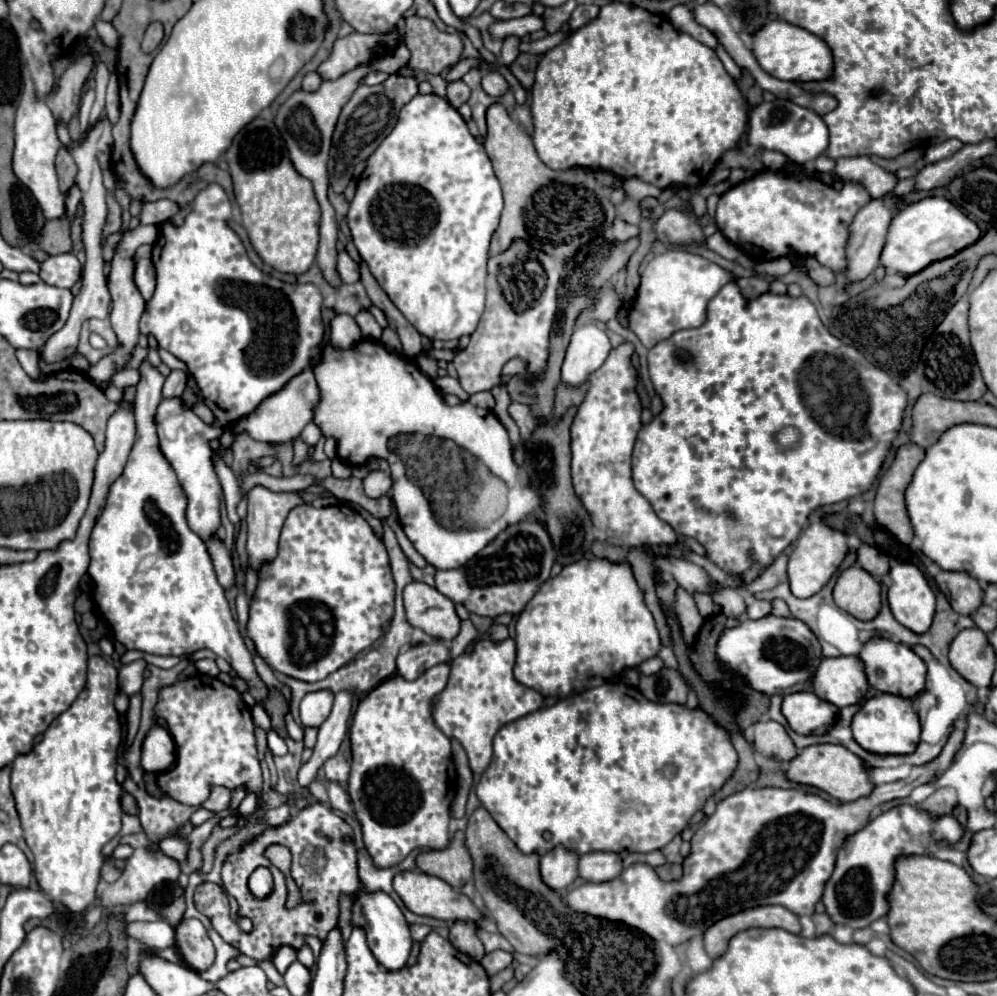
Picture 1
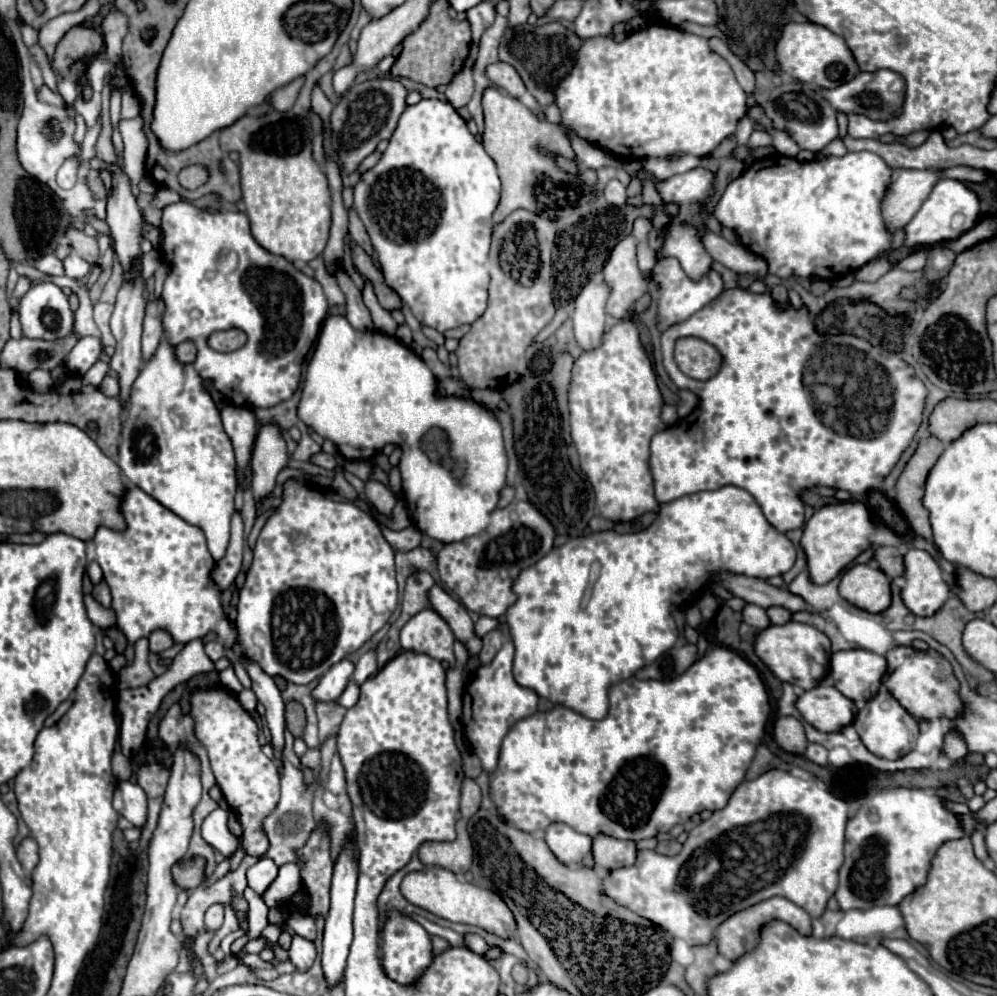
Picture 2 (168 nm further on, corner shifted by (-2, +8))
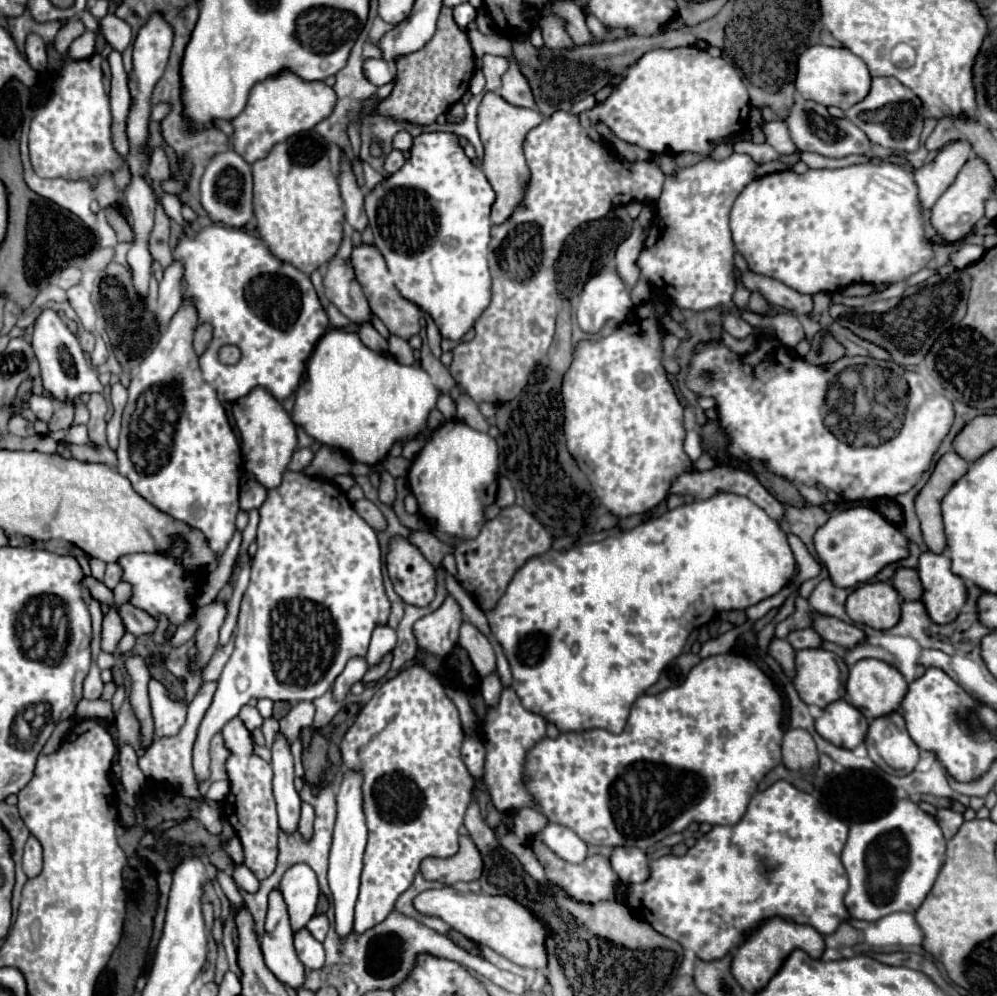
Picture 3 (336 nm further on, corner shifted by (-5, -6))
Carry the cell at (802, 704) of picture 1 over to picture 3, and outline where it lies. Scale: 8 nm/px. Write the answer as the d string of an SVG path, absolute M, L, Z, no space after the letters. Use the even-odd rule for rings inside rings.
M837 699L823 709L823 715L815 719L817 733L829 743L845 749L855 749L865 739L869 721L845 699Z

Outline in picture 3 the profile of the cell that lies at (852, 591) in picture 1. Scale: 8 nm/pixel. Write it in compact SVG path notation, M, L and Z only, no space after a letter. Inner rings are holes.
M865 583L847 597L847 615L853 623L873 629L891 629L901 619L901 601L889 583Z

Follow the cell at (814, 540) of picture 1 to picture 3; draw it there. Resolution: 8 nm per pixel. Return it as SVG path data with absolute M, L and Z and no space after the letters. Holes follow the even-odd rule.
M849 507L829 517L829 521L817 529L813 547L819 561L827 567L829 579L835 587L855 587L875 577L887 563L895 563L907 557L907 539L897 527L887 523L877 511L869 507Z

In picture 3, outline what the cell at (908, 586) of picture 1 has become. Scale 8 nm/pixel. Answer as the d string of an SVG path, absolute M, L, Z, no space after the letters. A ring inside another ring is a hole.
M925 551L917 565L923 583L923 605L933 623L951 623L965 603L965 585L961 577L951 573L949 555L933 555Z

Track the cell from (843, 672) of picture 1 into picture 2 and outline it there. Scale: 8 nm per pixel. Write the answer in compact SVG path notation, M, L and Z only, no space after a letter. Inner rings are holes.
M866 649L838 651L830 659L834 687L852 701L872 699L886 673L886 659Z

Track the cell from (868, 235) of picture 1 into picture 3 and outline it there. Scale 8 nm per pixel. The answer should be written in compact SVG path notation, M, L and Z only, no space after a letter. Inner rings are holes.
M955 141L947 145L933 163L915 169L915 183L919 187L919 205L929 211L935 201L947 191L947 187L957 179L961 167L969 161L971 147L967 141Z

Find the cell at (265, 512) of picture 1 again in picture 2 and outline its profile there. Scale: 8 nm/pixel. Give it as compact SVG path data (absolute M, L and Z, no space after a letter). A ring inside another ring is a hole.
M262 423L254 439L254 451L250 461L252 493L258 503L274 489L276 475L282 471L282 467L288 465L288 461L290 457L280 427L276 423Z

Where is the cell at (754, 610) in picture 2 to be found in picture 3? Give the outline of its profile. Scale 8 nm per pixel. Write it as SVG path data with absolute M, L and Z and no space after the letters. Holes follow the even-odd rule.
M773 637L773 639L769 641L767 651L769 651L769 655L773 655L773 657L781 663L783 671L787 673L787 677L793 677L793 671L795 671L795 665L793 665L793 653L795 653L795 649L793 649L785 639Z

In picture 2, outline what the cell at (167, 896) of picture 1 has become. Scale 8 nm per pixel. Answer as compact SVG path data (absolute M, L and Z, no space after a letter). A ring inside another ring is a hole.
M192 857L178 861L172 867L174 881L186 889L196 889L204 881L204 869L206 869L206 859L204 857Z

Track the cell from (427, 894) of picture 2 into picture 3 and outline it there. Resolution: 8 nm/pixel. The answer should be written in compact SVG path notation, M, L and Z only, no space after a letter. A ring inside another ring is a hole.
M441 887L419 893L413 899L413 907L421 915L443 919L451 929L463 933L467 939L491 947L521 967L545 969L545 927L541 927L539 919L533 919L531 911L525 911L525 907L513 903L509 897L481 895L471 891L461 893L453 887Z

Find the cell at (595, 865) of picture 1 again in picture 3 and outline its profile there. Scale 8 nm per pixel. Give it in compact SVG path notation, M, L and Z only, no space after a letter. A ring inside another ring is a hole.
M615 847L611 857L611 867L619 875L621 883L643 883L649 877L647 857L637 847Z

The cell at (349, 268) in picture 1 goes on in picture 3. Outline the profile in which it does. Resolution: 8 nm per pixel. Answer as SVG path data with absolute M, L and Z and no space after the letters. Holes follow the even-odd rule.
M359 245L359 247L355 247L353 253L351 253L351 263L355 267L357 281L363 287L363 293L365 293L365 297L369 301L371 311L385 323L385 327L389 329L389 333L399 335L403 339L409 339L411 335L417 335L419 333L419 317L421 317L421 311L419 311L419 307L415 303L409 303L407 299L401 299L399 291L393 289L393 287L389 287L385 283L387 265L385 265L383 255L377 251L377 247L371 247L371 245Z

